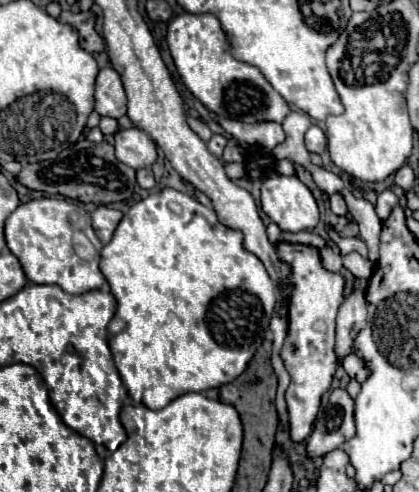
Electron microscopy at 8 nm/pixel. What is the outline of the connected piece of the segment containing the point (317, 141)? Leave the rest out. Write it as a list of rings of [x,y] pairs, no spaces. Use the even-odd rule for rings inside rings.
[[[312,125],[306,131],[306,149],[310,153],[318,153],[318,155],[324,153],[324,149],[326,149],[326,135],[324,135],[324,131],[318,125]]]

